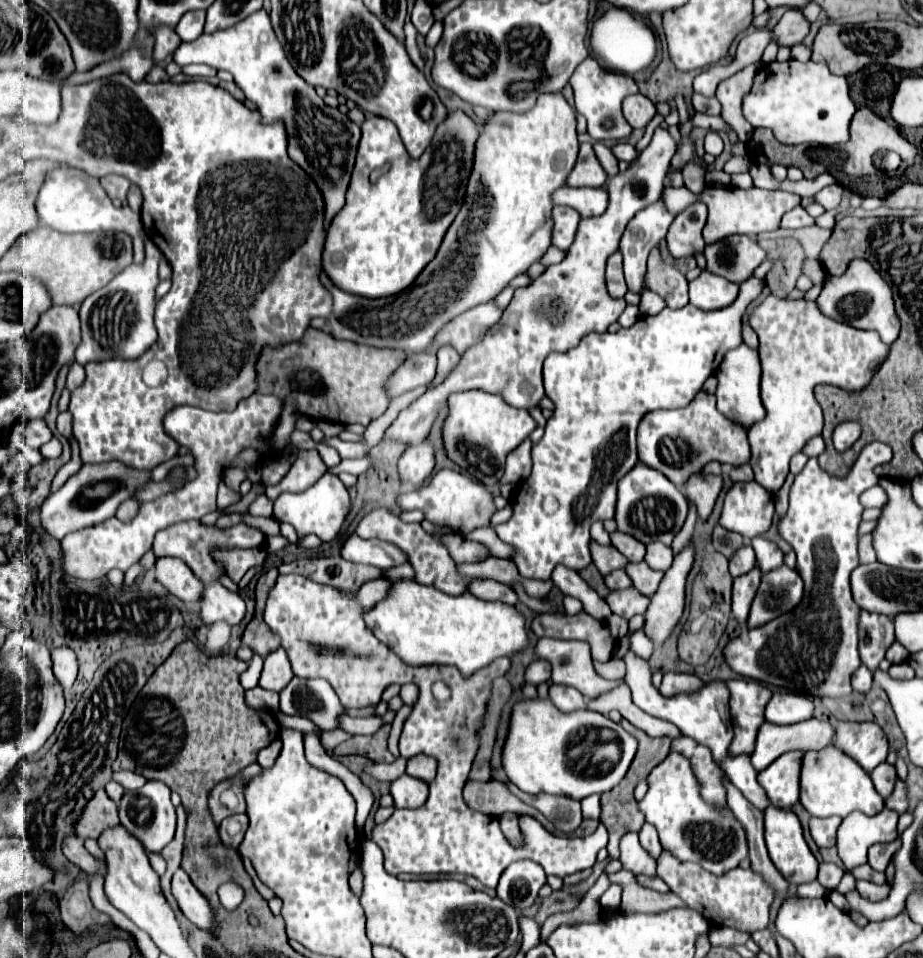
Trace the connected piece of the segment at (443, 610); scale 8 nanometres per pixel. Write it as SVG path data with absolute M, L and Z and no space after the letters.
M412 579L392 581L388 595L364 613L372 633L408 665L456 665L464 675L502 655L514 655L528 643L524 617L506 603L484 601L470 593L446 595Z

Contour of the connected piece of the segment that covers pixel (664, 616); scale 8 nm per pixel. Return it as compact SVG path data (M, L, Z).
M686 545L686 549L674 557L672 567L664 573L656 595L652 595L652 603L646 611L644 631L656 645L662 645L666 641L684 611L686 575L692 567L692 561L694 549L692 545Z

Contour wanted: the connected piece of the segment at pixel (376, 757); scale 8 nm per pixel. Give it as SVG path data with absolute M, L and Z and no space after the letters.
M390 723L382 725L374 735L354 735L334 749L334 755L364 755L376 763L392 763L394 755L388 751L386 739Z

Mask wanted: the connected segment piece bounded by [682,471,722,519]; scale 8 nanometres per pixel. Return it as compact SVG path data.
M700 471L700 475L692 475L692 479L688 479L688 483L684 483L684 495L696 505L698 515L702 519L708 519L708 515L712 513L714 501L722 489L722 477L720 475L704 475Z

